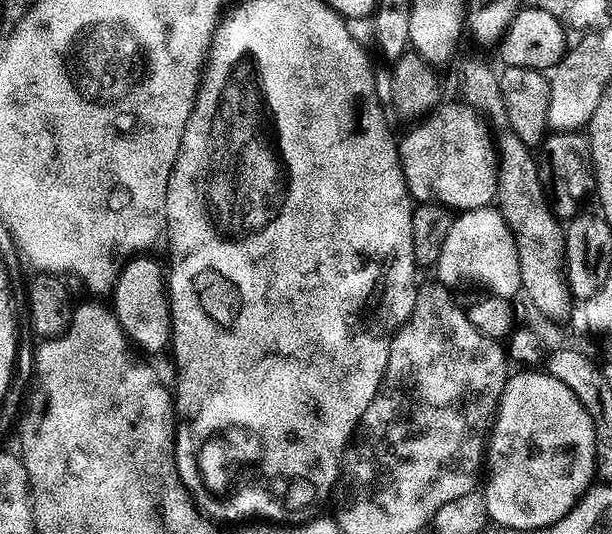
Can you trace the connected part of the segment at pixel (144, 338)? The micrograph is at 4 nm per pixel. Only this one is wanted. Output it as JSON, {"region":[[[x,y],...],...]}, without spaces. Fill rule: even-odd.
{"region":[[[136,254],[119,269],[113,293],[113,311],[123,333],[136,349],[159,352],[171,343],[171,305],[165,283],[165,268],[151,254]]]}

